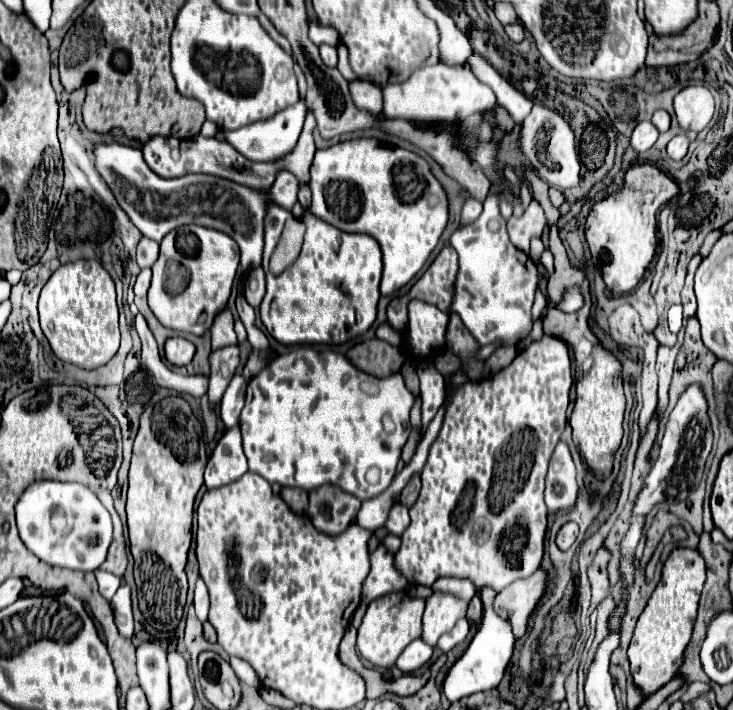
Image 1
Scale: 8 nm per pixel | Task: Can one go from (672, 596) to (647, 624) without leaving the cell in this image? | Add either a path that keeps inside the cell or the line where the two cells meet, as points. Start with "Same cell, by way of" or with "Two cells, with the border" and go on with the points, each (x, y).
Same cell, by way of (663, 613)

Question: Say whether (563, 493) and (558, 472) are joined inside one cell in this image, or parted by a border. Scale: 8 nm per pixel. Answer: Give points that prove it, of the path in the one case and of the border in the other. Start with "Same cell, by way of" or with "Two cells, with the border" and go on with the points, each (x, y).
Same cell, by way of (569, 484)

